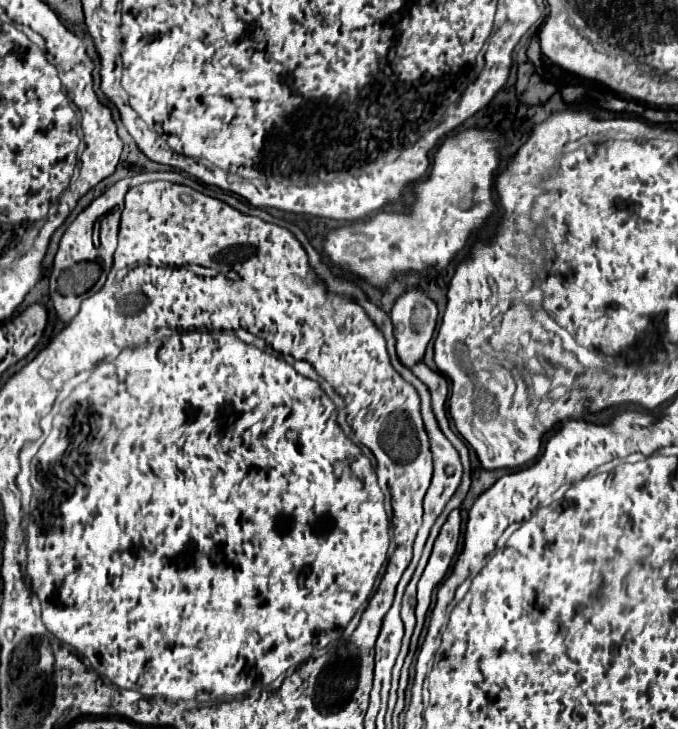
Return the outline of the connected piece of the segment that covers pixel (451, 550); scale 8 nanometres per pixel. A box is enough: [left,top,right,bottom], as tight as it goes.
[417,510,461,604]

